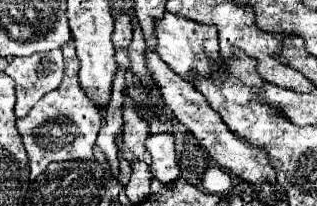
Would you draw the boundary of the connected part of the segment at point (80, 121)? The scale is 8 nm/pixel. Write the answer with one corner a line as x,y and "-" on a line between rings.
70,39
64,45
64,81
58,89
44,95
26,117
18,119
16,127
24,139
24,147
30,159
30,179
36,179
52,161
66,161
66,159
92,159
92,147
96,143
102,113
100,109
86,97
78,83
78,57
74,51
74,41

